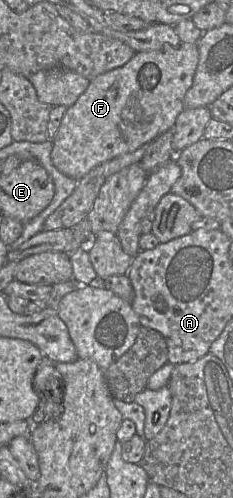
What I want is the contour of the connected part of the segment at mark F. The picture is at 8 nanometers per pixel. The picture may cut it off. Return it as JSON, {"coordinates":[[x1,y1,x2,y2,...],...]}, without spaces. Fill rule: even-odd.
{"coordinates":[[181,43,173,49,136,52,125,65,95,77,86,91,70,107,53,139,53,165,64,175,80,180,94,167,120,155,130,153,173,129,184,109,184,98,191,88,199,51,196,43]]}

